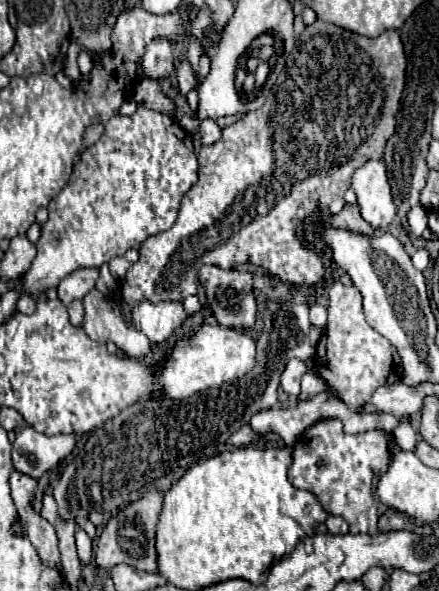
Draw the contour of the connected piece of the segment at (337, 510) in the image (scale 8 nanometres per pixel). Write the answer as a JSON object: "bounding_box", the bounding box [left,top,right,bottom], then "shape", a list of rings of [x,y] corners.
{"bounding_box":[288,418,392,534],"shape":[[[326,418],[312,424],[294,444],[292,466],[288,480],[300,490],[312,492],[322,508],[348,522],[350,534],[378,534],[378,508],[374,502],[372,482],[374,476],[382,476],[392,460],[390,448],[392,436],[386,430],[368,430],[360,434],[344,434],[338,418]]]}

